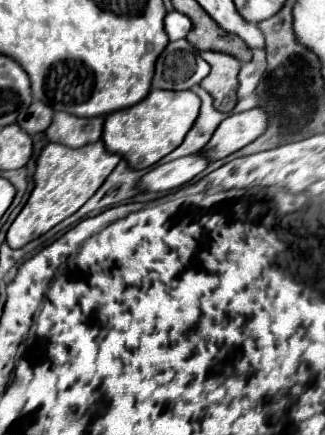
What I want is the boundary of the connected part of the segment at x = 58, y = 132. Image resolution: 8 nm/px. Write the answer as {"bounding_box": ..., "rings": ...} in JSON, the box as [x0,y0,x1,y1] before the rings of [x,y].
{"bounding_box":[46,112,104,148],"rings":[[[56,112],[54,124],[46,130],[50,142],[58,142],[70,148],[80,148],[84,144],[96,142],[102,136],[104,118],[78,118],[68,112]]]}

